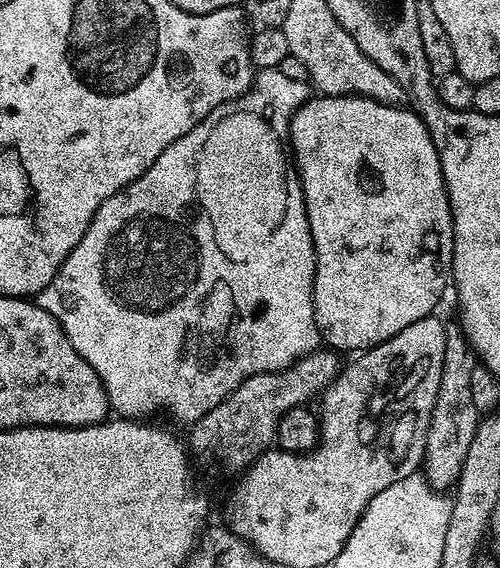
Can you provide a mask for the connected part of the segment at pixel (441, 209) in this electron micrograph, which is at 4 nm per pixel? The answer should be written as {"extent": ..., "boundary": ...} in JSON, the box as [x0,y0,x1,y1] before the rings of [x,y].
{"extent":[288,94,453,352],"boundary":[[[321,94],[310,97],[303,103],[289,121],[288,145],[291,147],[291,158],[295,163],[295,173],[301,183],[305,197],[307,220],[313,237],[313,247],[317,257],[317,275],[313,281],[313,315],[321,341],[326,347],[338,352],[353,350],[360,352],[372,346],[391,340],[407,324],[423,320],[434,313],[437,301],[445,294],[445,286],[450,285],[453,268],[453,213],[449,207],[449,193],[445,187],[445,177],[441,171],[439,152],[427,132],[425,122],[412,109],[405,106],[388,106],[379,104],[370,98],[358,94]]]}

